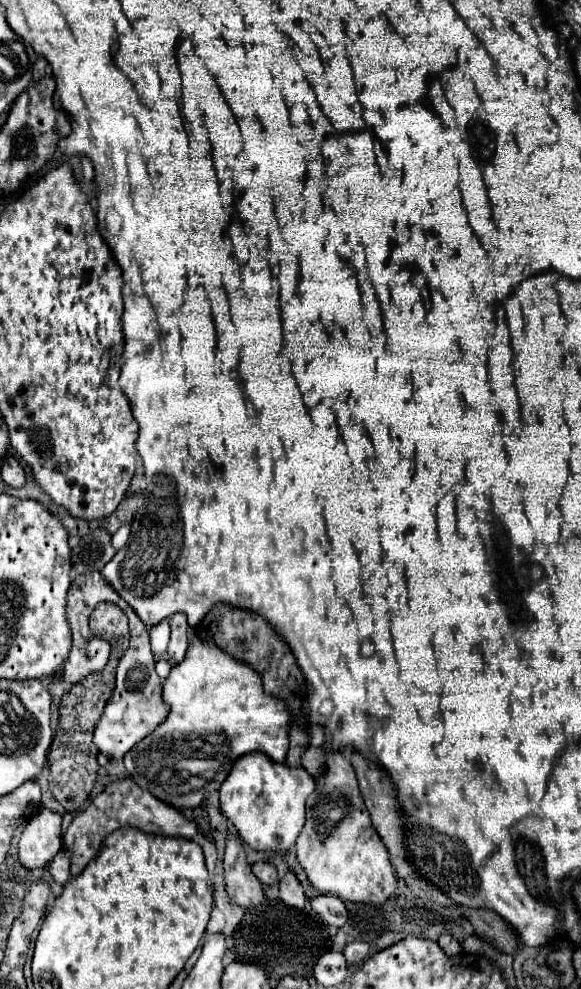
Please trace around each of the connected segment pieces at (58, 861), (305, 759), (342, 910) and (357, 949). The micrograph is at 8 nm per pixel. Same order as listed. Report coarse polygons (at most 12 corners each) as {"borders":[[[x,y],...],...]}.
{"borders":[[[63,848],[51,862],[51,876],[59,884],[69,880],[71,850]],[[309,746],[301,756],[301,766],[311,776],[325,770],[323,748]],[[321,894],[311,900],[315,914],[331,926],[349,920],[345,902]],[[351,942],[343,950],[349,964],[363,962],[371,952],[367,942]]]}

